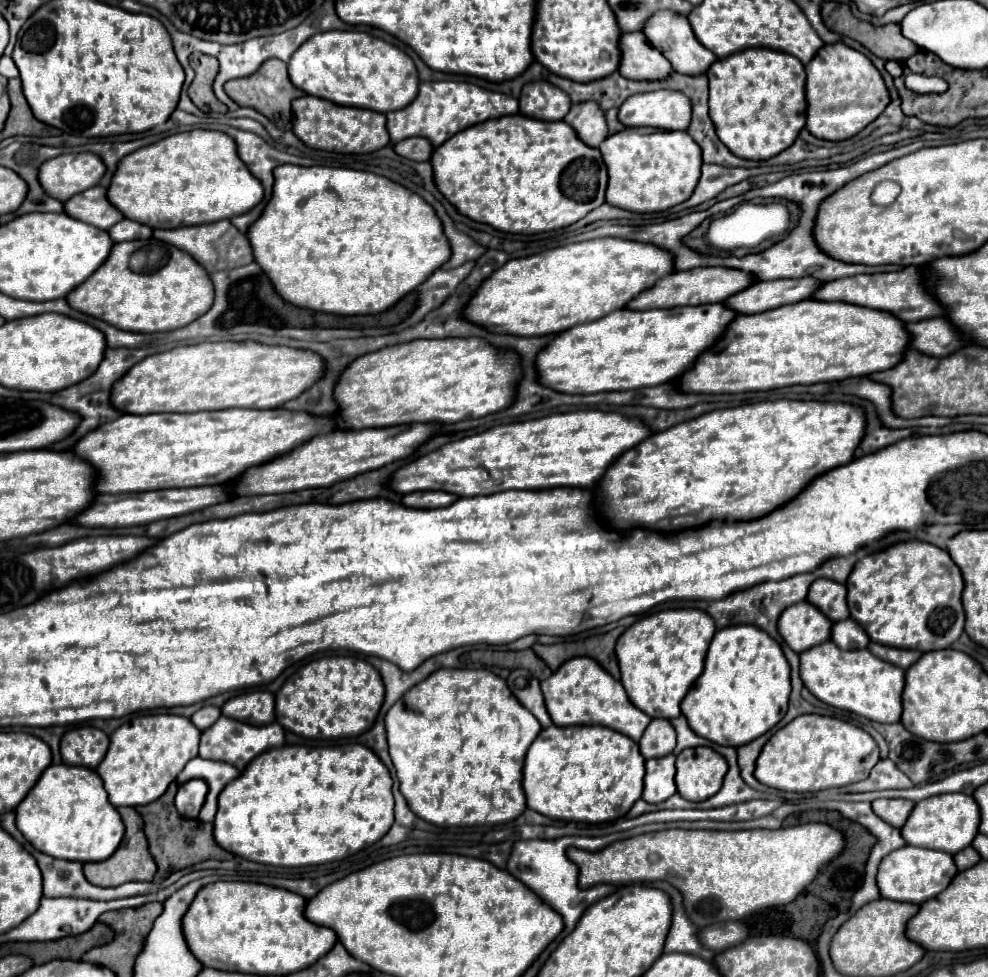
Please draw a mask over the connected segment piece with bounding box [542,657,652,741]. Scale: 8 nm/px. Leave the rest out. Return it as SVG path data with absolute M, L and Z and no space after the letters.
M574 657L566 661L552 677L542 681L542 693L554 725L560 727L562 725L604 725L638 741L644 729L648 727L648 723L652 721L638 707L632 705L622 683L616 681L610 673L606 673L590 657Z

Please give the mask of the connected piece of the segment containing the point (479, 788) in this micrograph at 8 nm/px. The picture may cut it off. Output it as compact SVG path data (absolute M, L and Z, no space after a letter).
M438 669L406 691L386 713L384 723L400 791L408 807L420 819L438 827L494 827L510 823L524 813L526 795L522 791L522 765L528 747L542 727L498 675L486 669Z

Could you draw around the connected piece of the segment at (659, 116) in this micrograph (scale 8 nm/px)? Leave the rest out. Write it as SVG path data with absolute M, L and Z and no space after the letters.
M652 91L628 97L618 109L618 121L624 127L656 127L684 131L688 127L690 103L678 91Z

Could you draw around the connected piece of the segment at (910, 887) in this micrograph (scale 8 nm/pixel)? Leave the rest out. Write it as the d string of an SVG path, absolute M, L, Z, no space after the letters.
M906 845L906 847L900 847L900 849L888 853L880 861L878 873L876 873L876 883L878 883L880 895L884 899L908 901L908 903L920 905L920 903L936 897L940 891L944 891L944 887L948 887L948 883L954 879L954 875L956 875L956 865L952 861L952 855L948 855L944 851Z

